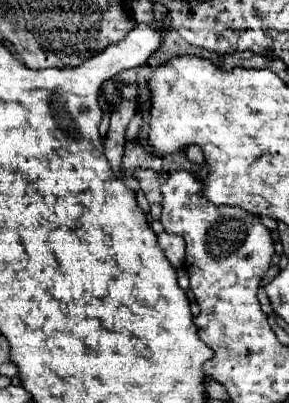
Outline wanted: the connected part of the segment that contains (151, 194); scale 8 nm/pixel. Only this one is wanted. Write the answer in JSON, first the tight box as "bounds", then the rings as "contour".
{"bounds":[134,169,162,217],"contour":[[[136,169],[134,177],[140,181],[140,189],[144,191],[148,203],[150,203],[150,215],[160,217],[160,203],[162,203],[162,193],[160,193],[160,177],[156,171],[150,169]]]}

